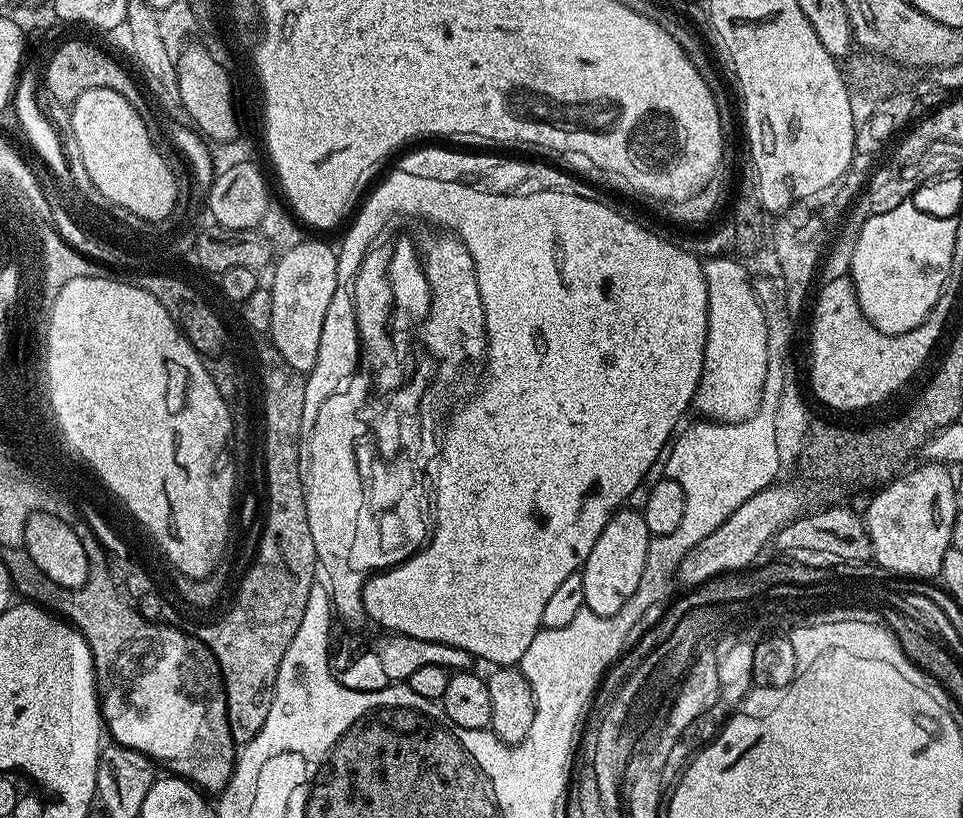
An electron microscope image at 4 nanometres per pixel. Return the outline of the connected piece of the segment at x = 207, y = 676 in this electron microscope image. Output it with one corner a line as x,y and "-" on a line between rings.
170,630
162,636
164,638
160,640
160,650
158,650
160,656
156,652
156,656
150,658
150,664
160,666
160,670
156,668
156,674
152,668
146,670
146,674
136,674
136,670
132,668
138,668
140,662
136,664
132,656
128,656
122,662
118,660
116,652
92,652
92,656
98,656
92,658
96,667
96,676
102,676
102,682
96,682
96,690
103,723
107,731
108,728
112,731
111,739
115,743
143,752
157,765
165,764
168,767
165,769
169,773
195,784
205,793
219,794
223,792
228,779
232,777
238,755
237,745
232,743
234,728
228,714
227,695
220,686
220,681
216,679
216,665
213,664
212,657
208,656
208,652
204,652
204,649
192,640
183,639
180,631

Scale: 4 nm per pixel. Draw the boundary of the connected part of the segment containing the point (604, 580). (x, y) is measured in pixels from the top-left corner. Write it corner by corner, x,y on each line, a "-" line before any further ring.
617,511
609,519
582,565
584,603
600,616
617,615
631,601
631,596
635,597
642,587
650,533
639,511
624,511

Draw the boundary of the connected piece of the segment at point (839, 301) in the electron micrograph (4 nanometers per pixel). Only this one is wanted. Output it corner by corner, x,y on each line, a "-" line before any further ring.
851,275
837,278
834,282
821,283
819,289
816,313
812,316
812,392
822,403
832,408
848,412
851,408
868,408
871,404
882,403
927,362
932,347
940,340
939,330
927,323
919,324
914,330
903,332
900,336
879,332
858,306

